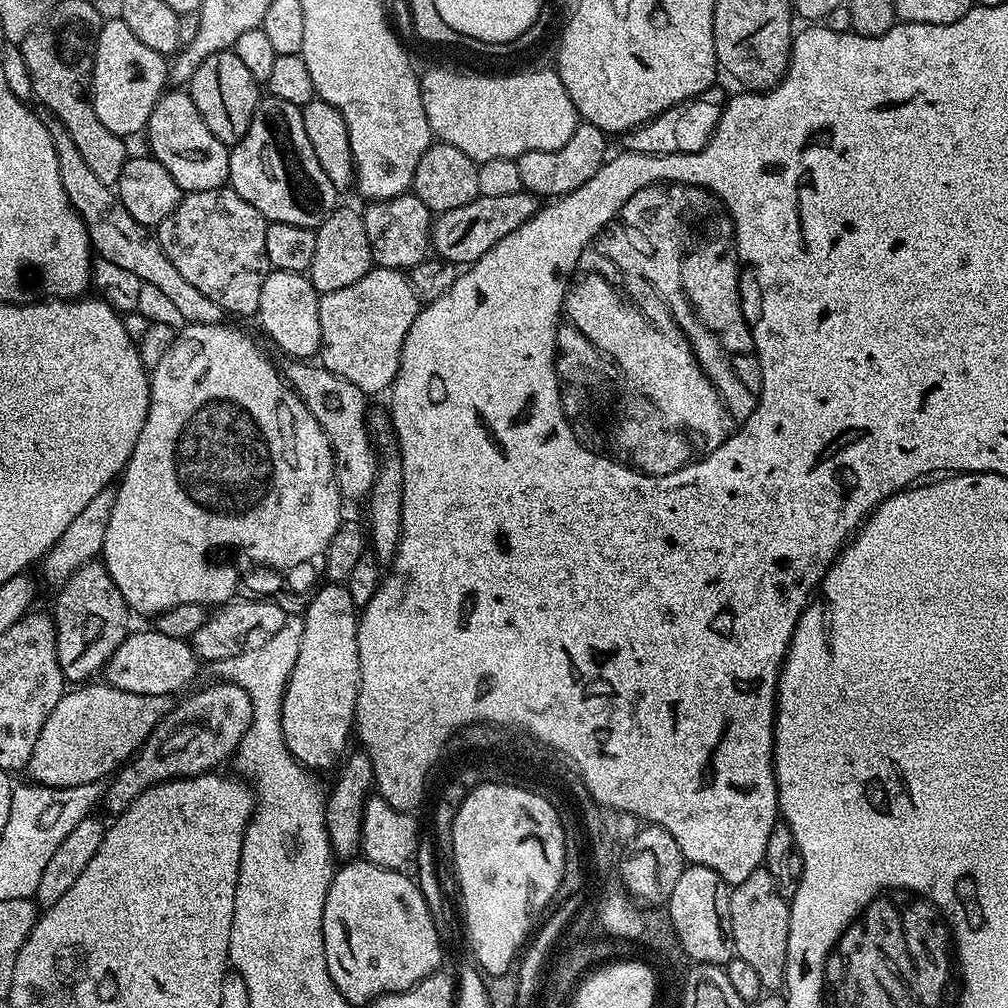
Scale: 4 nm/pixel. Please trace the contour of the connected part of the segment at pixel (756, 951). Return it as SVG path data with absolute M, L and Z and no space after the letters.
M761 866L746 878L746 882L735 885L728 894L728 913L732 931L732 950L742 962L748 963L758 973L764 992L776 994L784 987L786 974L786 950L790 938L790 904L778 894L774 878L768 869Z

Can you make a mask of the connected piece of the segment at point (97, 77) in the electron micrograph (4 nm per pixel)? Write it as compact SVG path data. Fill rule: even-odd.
M105 19L101 23L96 53L92 55L90 99L98 122L102 122L106 130L125 138L131 138L135 132L143 133L169 80L170 64L165 53L150 50L150 46L139 40L138 34L134 34L122 19Z

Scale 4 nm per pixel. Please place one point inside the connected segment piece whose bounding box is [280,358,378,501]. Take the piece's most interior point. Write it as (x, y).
(338, 406)

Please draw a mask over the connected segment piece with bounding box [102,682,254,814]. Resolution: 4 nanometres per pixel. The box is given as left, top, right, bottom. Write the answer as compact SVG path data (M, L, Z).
M215 683L186 697L177 708L175 705L148 735L139 751L107 781L108 793L105 796L103 793L102 804L104 802L112 814L124 812L145 790L156 784L180 780L183 776L200 776L203 772L219 769L223 760L233 759L236 747L246 730L250 730L254 706L250 694L246 694L242 686Z

